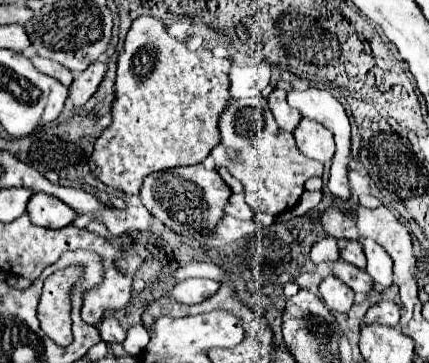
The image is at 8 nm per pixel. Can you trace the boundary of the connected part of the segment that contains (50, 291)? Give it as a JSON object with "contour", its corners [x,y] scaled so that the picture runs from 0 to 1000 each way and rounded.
{"contour":[[[163,730],[121,752],[103,780],[103,807],[86,846],[86,873],[105,923],[135,953],[154,956],[170,934],[163,873],[163,802],[191,769],[196,736]]]}

